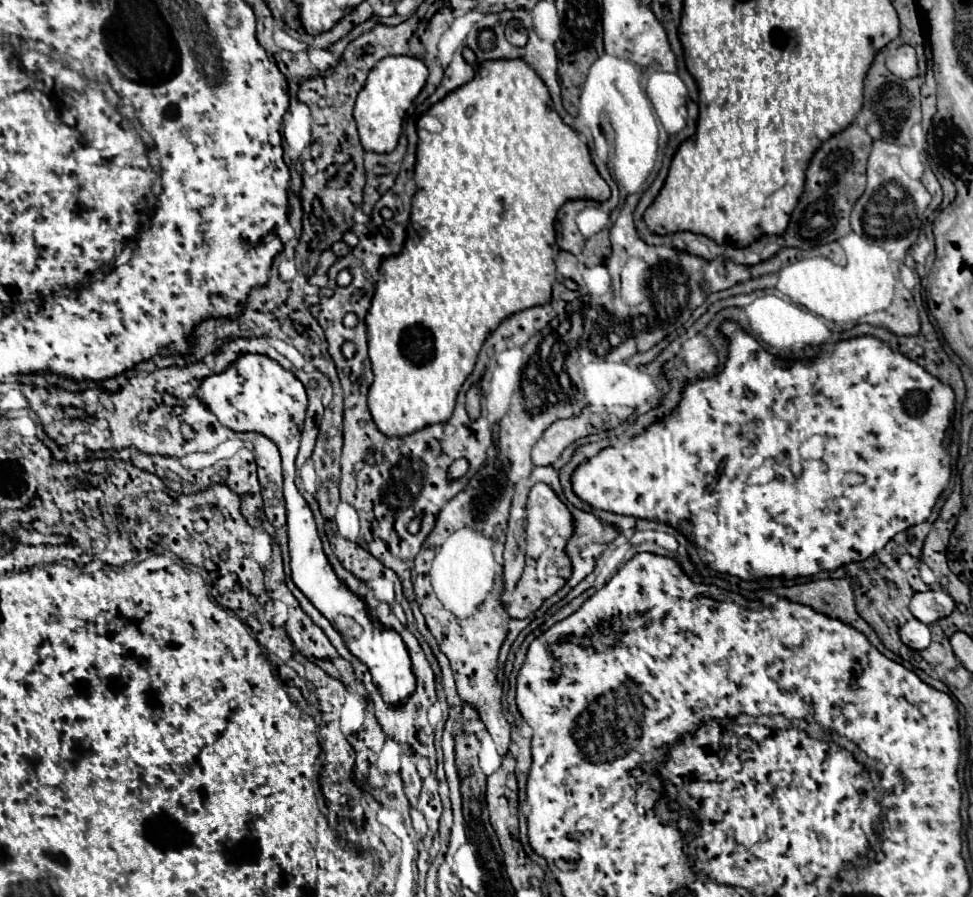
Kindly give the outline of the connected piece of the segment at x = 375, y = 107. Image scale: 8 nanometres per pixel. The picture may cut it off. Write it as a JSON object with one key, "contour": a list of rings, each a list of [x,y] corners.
{"contour":[[[385,57],[369,73],[363,91],[355,103],[355,121],[361,137],[361,145],[367,151],[391,153],[397,147],[405,111],[411,107],[413,99],[425,87],[427,67],[417,57]]]}

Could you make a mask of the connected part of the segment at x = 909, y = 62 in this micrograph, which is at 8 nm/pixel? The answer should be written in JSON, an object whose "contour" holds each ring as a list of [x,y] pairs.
{"contour":[[[903,45],[897,49],[897,53],[893,57],[887,57],[887,69],[901,77],[901,79],[913,79],[919,75],[919,67],[917,67],[917,55],[915,49],[911,45]]]}

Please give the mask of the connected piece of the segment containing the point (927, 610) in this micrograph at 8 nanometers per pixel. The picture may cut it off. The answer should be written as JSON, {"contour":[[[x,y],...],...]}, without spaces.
{"contour":[[[929,589],[923,593],[915,593],[909,605],[909,611],[925,625],[931,625],[937,619],[951,615],[953,609],[955,609],[955,601],[943,589],[937,591]]]}

